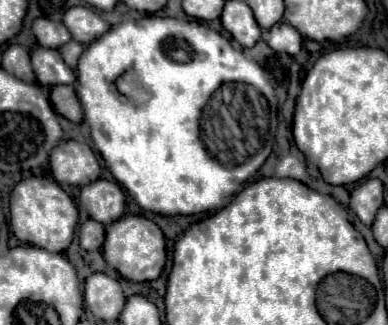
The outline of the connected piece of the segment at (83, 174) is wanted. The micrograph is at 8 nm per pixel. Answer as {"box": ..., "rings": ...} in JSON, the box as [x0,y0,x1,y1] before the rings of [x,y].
{"box":[51,140,101,186],"rings":[[[67,140],[51,152],[51,174],[59,184],[85,186],[99,178],[101,168],[87,144]]]}

